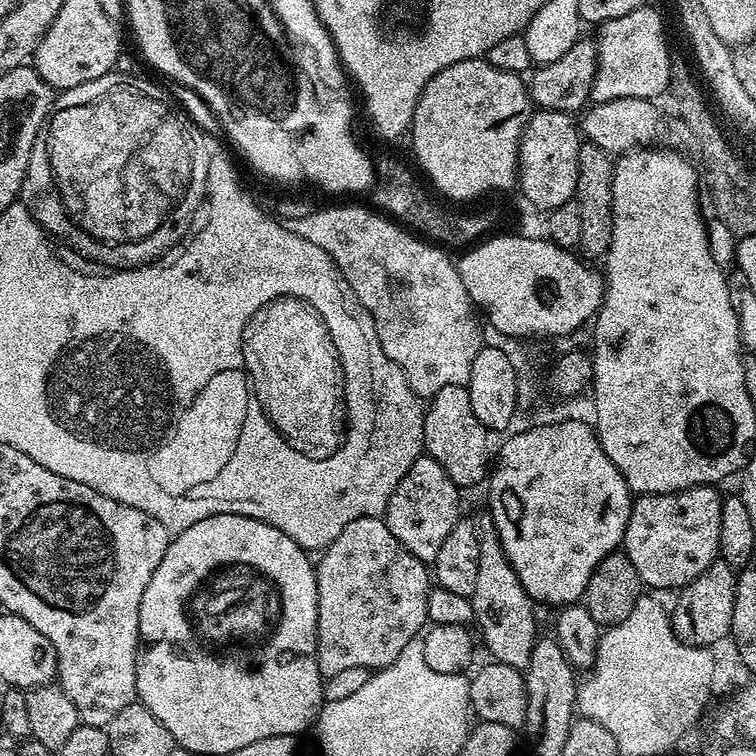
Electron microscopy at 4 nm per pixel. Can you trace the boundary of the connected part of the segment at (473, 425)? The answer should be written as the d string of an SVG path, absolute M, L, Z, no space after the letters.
M465 385L446 386L438 390L427 401L424 413L423 451L446 470L448 477L457 488L467 490L475 484L483 485L490 475L490 456L488 460L488 436L490 429L482 426L470 407L470 394Z

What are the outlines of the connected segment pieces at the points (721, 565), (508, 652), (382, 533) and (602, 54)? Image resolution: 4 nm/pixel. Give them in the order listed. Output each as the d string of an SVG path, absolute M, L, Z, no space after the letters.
M716 559L694 582L679 589L676 605L671 605L672 629L682 642L699 648L716 646L719 640L728 640L734 618L734 598L736 597L737 569L724 559Z
M484 514L478 520L480 545L478 546L478 579L474 581L474 590L470 597L474 624L480 627L480 636L488 647L493 661L506 666L527 669L530 654L538 639L536 633L536 612L534 601L526 594L522 582L518 582L518 574L514 574L514 566L510 566L510 558L502 550L502 542L492 524L491 515Z
M378 516L354 518L354 522L350 522L350 526L346 526L346 530L342 530L342 534L338 534L338 538L334 538L334 542L319 556L315 561L318 582L316 661L321 677L333 676L353 666L369 670L390 666L394 658L402 654L406 642L417 639L429 623L429 565L414 558L414 554L410 554L394 534L390 534L386 521Z
M651 6L630 10L622 18L608 20L595 29L596 73L592 87L592 104L614 98L652 100L669 91L671 55L664 37L664 20Z

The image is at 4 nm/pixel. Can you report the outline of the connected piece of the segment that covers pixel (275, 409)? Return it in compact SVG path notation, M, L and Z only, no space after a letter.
M280 296L262 306L262 311L272 312L272 308L292 308L292 332L304 332L304 336L256 336L256 328L247 325L242 338L242 358L244 371L248 373L248 385L270 418L274 434L282 430L280 438L288 451L295 451L311 463L334 462L346 446L350 422L350 410L344 397L344 371L334 338L330 336L326 322L322 322L320 315L305 300Z

